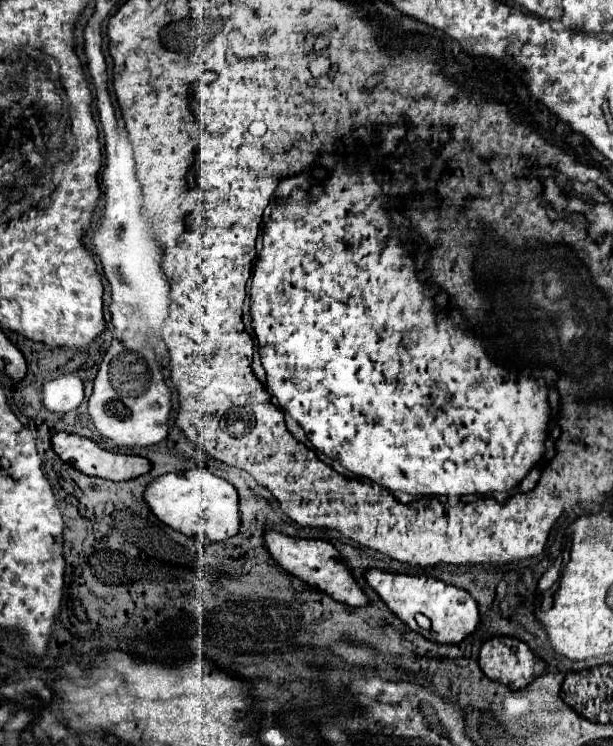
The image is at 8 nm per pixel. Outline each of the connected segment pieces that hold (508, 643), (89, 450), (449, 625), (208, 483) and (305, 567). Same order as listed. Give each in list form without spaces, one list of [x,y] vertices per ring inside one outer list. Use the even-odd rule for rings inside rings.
[[[492,637],[488,639],[478,655],[478,665],[484,671],[484,675],[492,681],[504,683],[510,689],[522,689],[526,687],[530,681],[534,681],[538,675],[542,675],[546,671],[546,665],[542,659],[536,659],[536,655],[530,651],[530,647],[518,639],[512,637]]]
[[[54,433],[52,435],[52,449],[56,451],[56,455],[64,461],[70,463],[74,469],[92,475],[92,477],[100,477],[100,479],[110,479],[110,481],[126,481],[126,479],[134,479],[140,477],[144,473],[150,471],[150,461],[138,455],[122,455],[122,453],[110,453],[102,447],[98,447],[92,439],[80,437],[80,435],[72,435],[72,433]]]
[[[368,569],[364,573],[368,585],[380,595],[380,599],[388,605],[388,609],[398,615],[410,629],[422,633],[426,639],[430,641],[436,641],[436,643],[460,643],[466,635],[470,635],[476,625],[478,625],[478,605],[476,601],[460,587],[454,587],[454,585],[448,585],[440,579],[434,579],[434,577],[416,577],[416,575],[394,575],[394,573],[388,573],[388,571],[380,571],[380,569]],[[416,613],[422,613],[426,615],[430,621],[432,621],[432,629],[430,631],[424,631],[416,621],[414,621],[414,615]]]
[[[204,467],[156,477],[146,487],[144,501],[150,505],[150,509],[162,523],[184,535],[200,535],[208,537],[210,541],[226,541],[234,537],[240,527],[238,493],[234,485]]]
[[[266,529],[264,531],[264,543],[268,553],[272,555],[272,559],[290,575],[302,579],[304,583],[328,593],[334,601],[358,607],[358,605],[366,605],[366,597],[362,593],[362,589],[356,585],[356,581],[352,579],[348,565],[344,563],[342,555],[338,553],[338,549],[324,539],[302,539],[302,537],[288,537],[278,533],[276,529]]]

